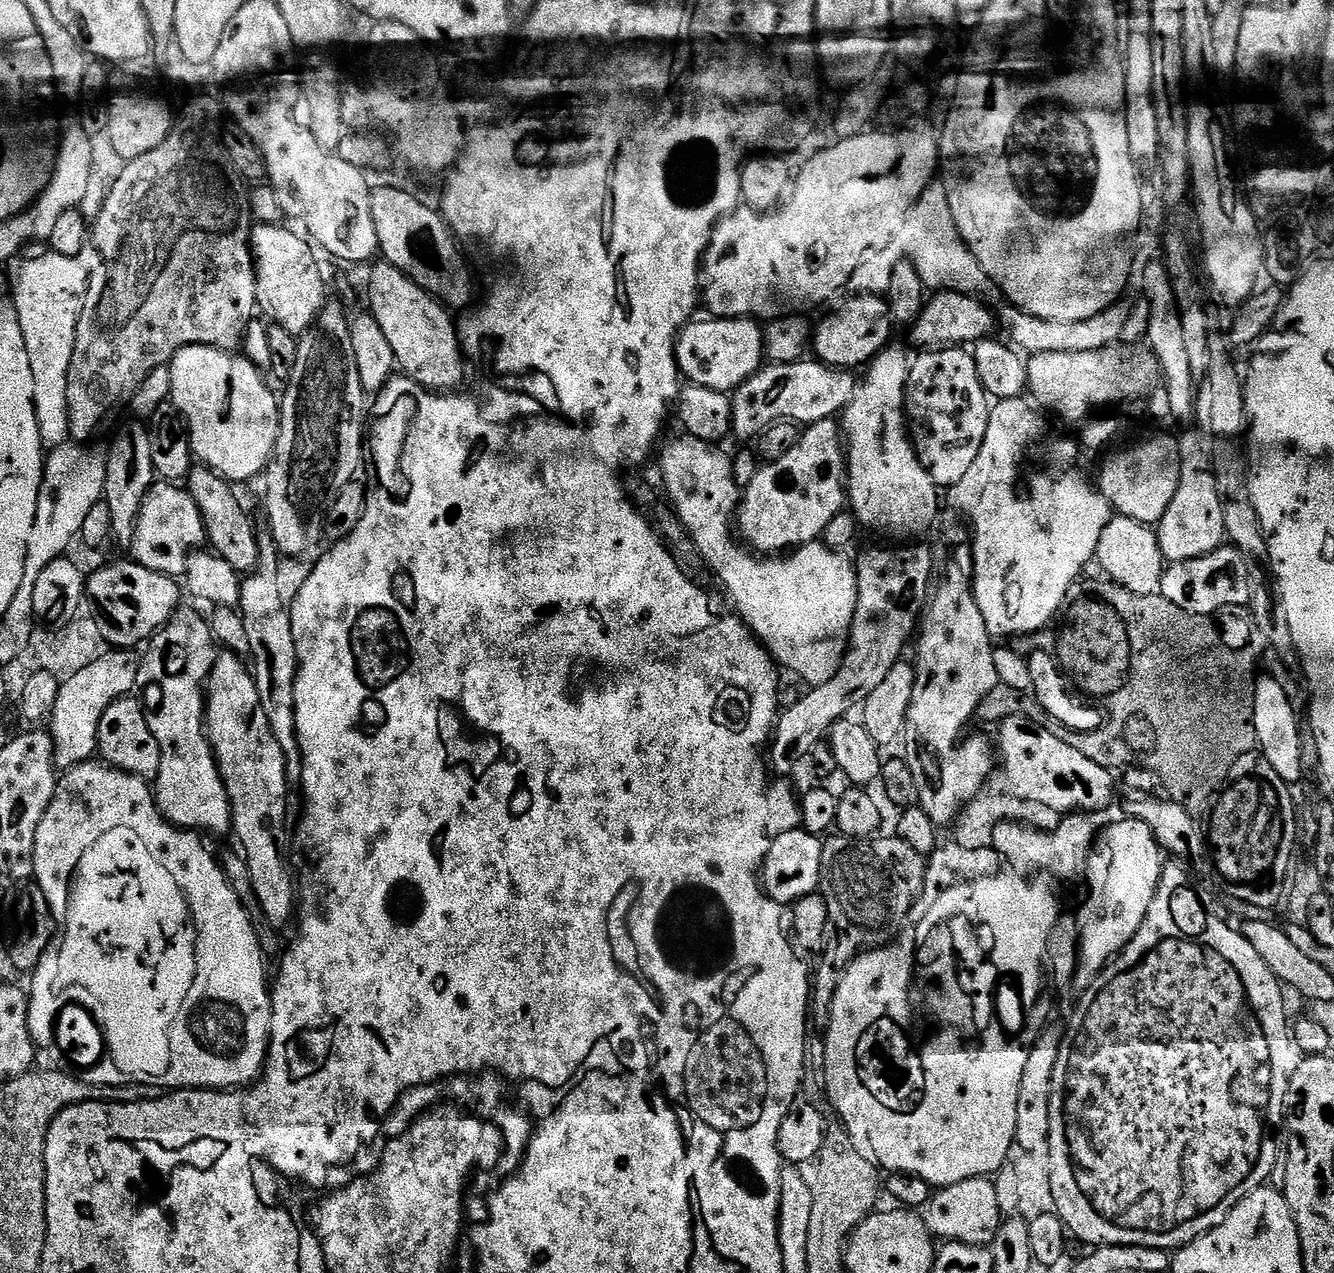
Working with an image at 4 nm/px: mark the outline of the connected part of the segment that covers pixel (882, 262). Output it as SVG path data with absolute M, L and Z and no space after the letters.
M934 182L925 190L922 198L918 198L916 205L908 211L906 227L899 228L885 248L875 248L873 252L866 254L866 258L862 258L862 262L858 262L858 270L854 270L854 274L848 279L847 287L853 288L853 293L869 296L887 293L890 274L904 253L907 259L918 265L920 280L925 289L969 294L993 291L994 285L982 270L978 258L974 258L974 254L964 245L964 239L958 234L954 214L950 210L950 198L943 183Z

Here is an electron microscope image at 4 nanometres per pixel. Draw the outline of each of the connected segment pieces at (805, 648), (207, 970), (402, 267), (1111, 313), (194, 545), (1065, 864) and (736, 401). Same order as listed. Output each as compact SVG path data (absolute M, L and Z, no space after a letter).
M687 434L681 437L681 440L670 441L664 453L663 448L659 453L660 472L664 475L668 496L672 499L671 507L676 517L684 523L695 553L700 554L708 563L709 570L716 572L717 578L724 583L729 598L736 603L735 611L740 619L768 649L773 661L781 669L789 668L794 675L801 676L808 686L825 684L839 670L840 661L844 659L844 639L852 625L858 602L858 582L853 561L847 560L843 551L830 549L823 542L804 544L787 554L776 554L771 558L761 558L755 551L741 546L734 535L734 517L740 507L742 488L732 477L730 456L719 452L716 444L695 440Z
M103 762L80 764L77 768L67 769L59 777L56 793L38 826L34 842L34 880L38 888L48 888L48 892L72 892L74 915L72 924L68 924L68 944L64 944L64 968L68 968L68 972L56 968L56 964L60 964L60 960L56 960L56 948L46 949L40 965L30 976L32 988L28 997L28 1025L37 1049L41 1049L43 1044L48 1044L48 1032L52 1032L56 996L62 995L60 988L48 988L48 984L52 984L52 980L60 984L60 976L64 976L64 984L89 984L96 996L100 996L100 1004L104 1004L108 1040L112 1040L112 1060L108 1060L100 1072L92 1072L86 1077L89 1084L157 1084L165 1090L236 1090L241 1086L255 1084L264 1071L264 1065L268 1063L268 1046L272 1039L272 994L266 957L238 894L231 888L227 874L217 857L208 853L207 846L199 838L195 831L177 828L164 819L147 779L121 772L119 768Z
M373 187L370 214L374 218L374 230L380 243L379 255L445 305L464 310L471 305L468 303L472 300L473 273L462 259L462 249L452 229L433 205L432 208L400 188Z
M1125 298L1117 299L1106 310L1094 314L1094 318L1082 318L1082 322L1050 322L1046 318L1031 316L1015 306L1004 306L998 312L998 324L1012 335L1011 343L1021 353L1037 356L1038 354L1058 354L1059 352L1089 352L1110 348L1125 339L1124 331L1131 318L1134 304Z
M156 482L149 488L136 519L130 545L131 559L163 576L183 577L186 562L205 543L205 526L194 498L187 487L176 482Z
M1071 813L1052 832L1038 830L1007 818L993 828L991 847L1010 866L1009 871L1020 879L1033 879L1033 875L1048 870L1066 878L1080 875L1087 869L1088 858L1093 851L1097 836L1102 828L1099 813Z
M812 358L794 364L769 363L736 389L732 401L732 432L748 440L751 436L759 437L777 422L807 426L835 417L843 413L856 393L858 380L852 376L855 375L851 371L829 368Z

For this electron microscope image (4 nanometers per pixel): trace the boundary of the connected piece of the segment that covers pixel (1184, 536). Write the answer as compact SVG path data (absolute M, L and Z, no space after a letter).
M1181 471L1178 494L1166 510L1158 525L1160 549L1165 561L1196 559L1208 555L1225 543L1222 498L1218 494L1218 482L1211 471L1192 473Z

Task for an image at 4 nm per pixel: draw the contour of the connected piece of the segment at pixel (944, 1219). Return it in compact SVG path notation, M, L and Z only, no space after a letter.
M989 1177L967 1179L963 1182L933 1191L928 1203L923 1205L922 1219L933 1237L945 1241L956 1241L970 1245L987 1247L996 1239L1003 1223L1004 1215L999 1208L998 1196L993 1181Z

